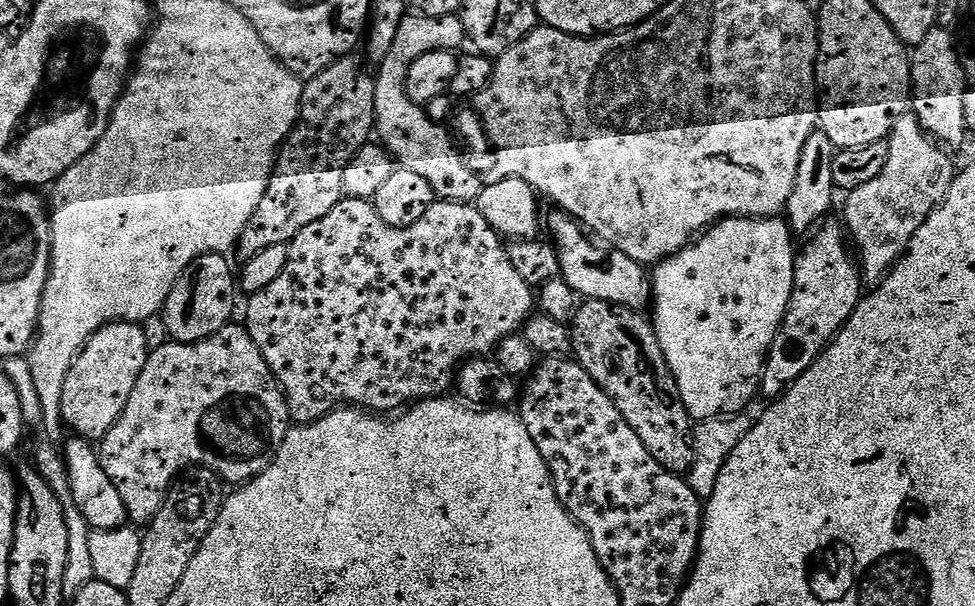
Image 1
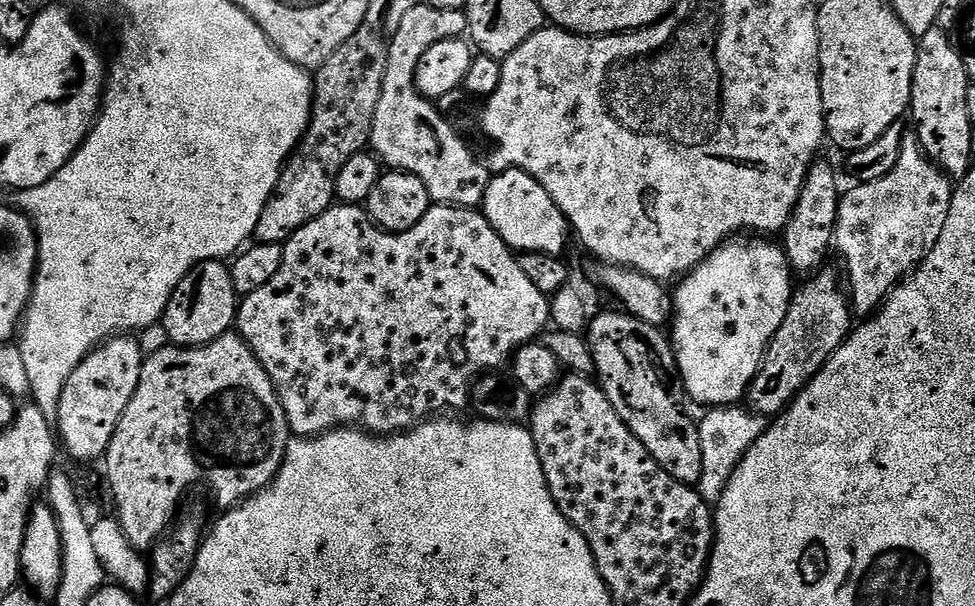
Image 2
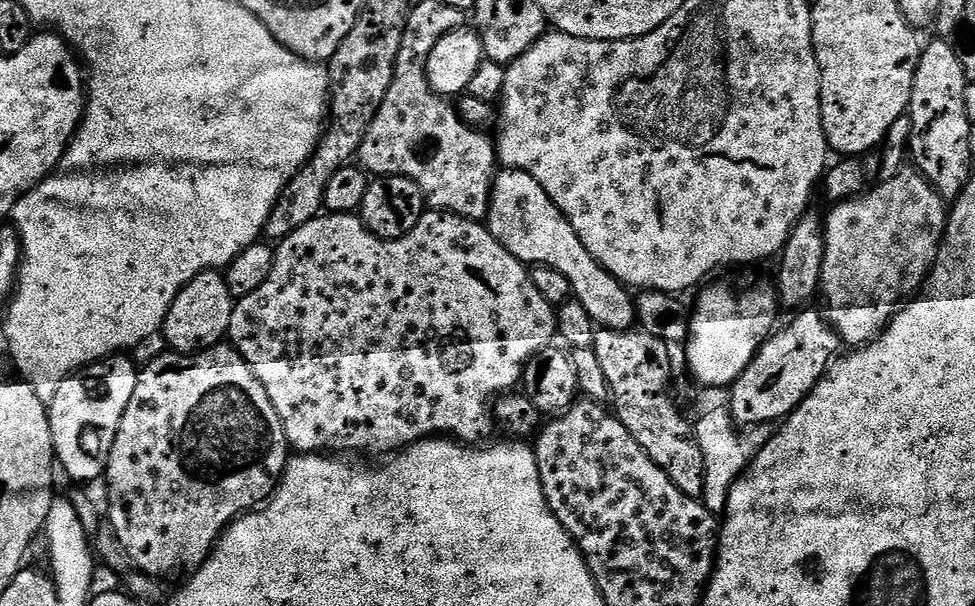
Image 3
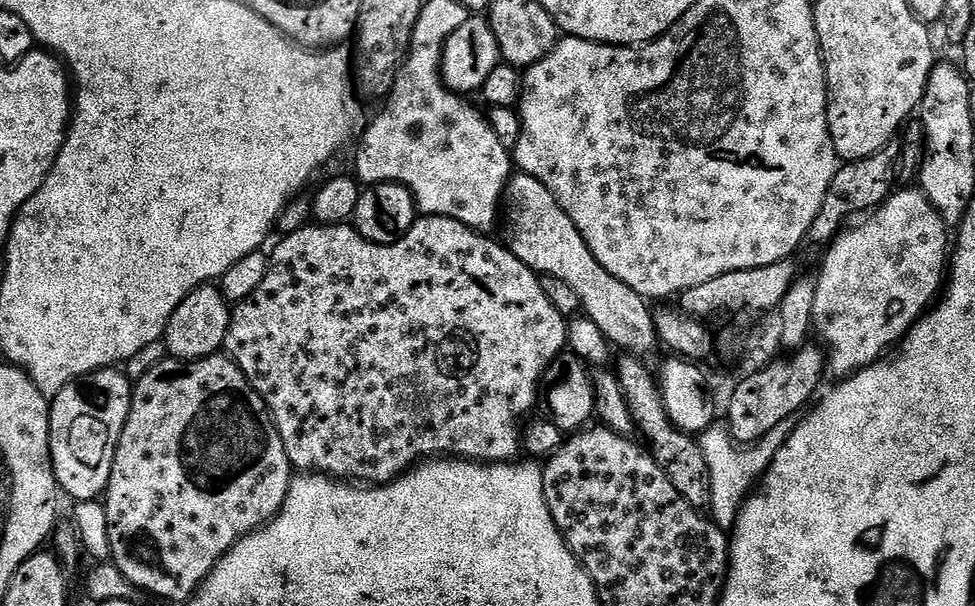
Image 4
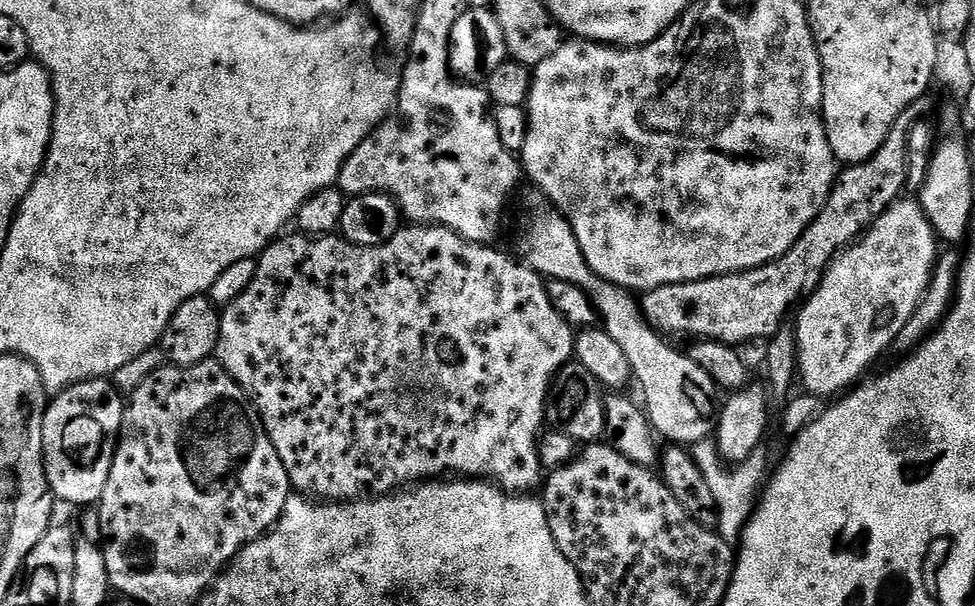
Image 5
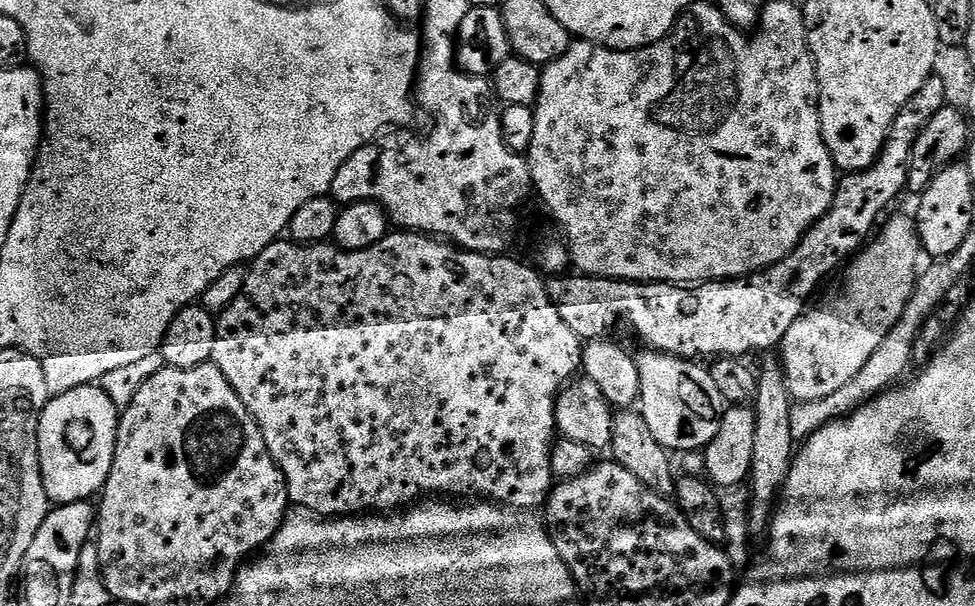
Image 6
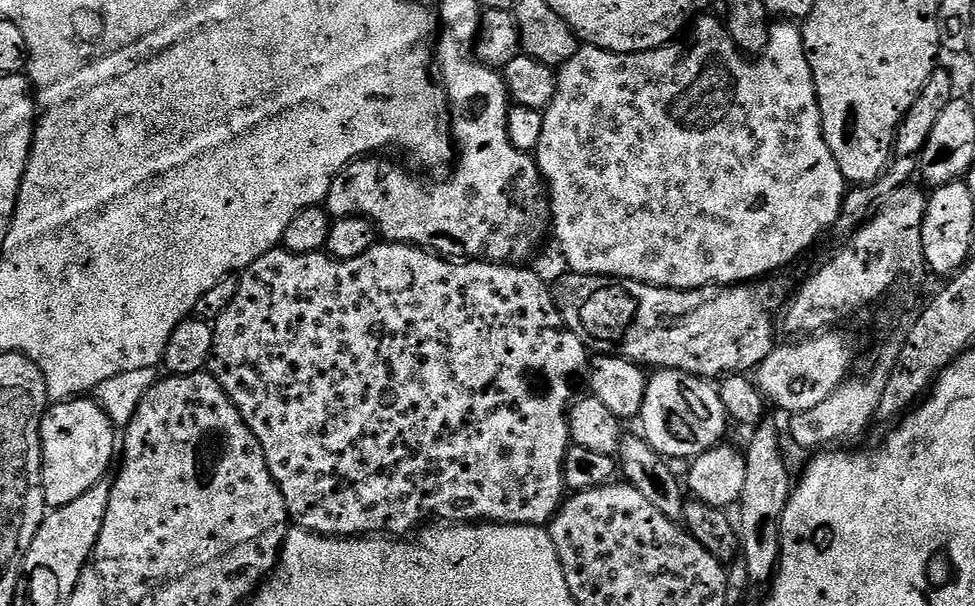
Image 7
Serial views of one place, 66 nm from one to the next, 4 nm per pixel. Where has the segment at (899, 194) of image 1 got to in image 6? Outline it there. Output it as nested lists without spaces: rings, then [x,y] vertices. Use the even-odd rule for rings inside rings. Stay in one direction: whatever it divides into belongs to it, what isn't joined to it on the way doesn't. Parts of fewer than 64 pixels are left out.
[[[911,215],[891,216],[883,221],[871,243],[861,248],[843,269],[844,285],[841,286],[840,293],[829,304],[805,311],[804,315],[798,318],[798,322],[794,322],[790,330],[786,330],[783,342],[778,345],[778,359],[784,367],[786,390],[793,401],[808,403],[824,399],[854,378],[869,361],[874,350],[881,345],[886,334],[897,325],[910,296],[914,294],[918,273],[922,268],[922,249],[916,221]]]

